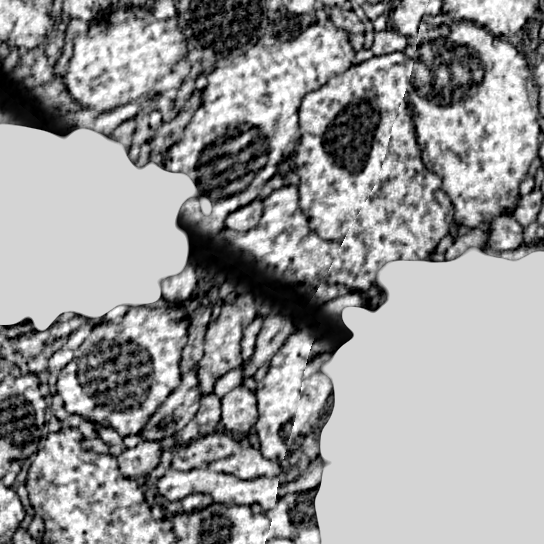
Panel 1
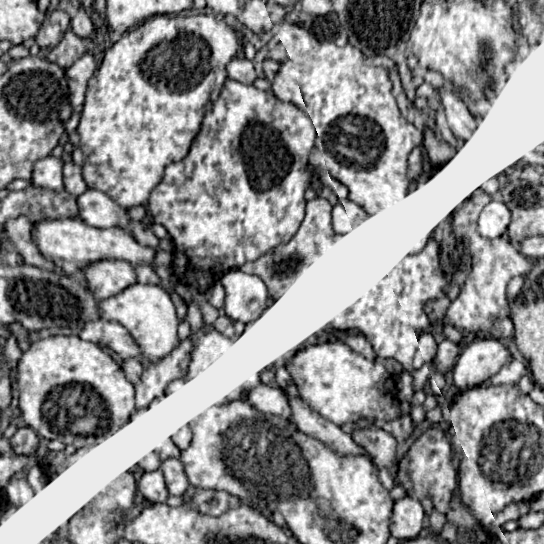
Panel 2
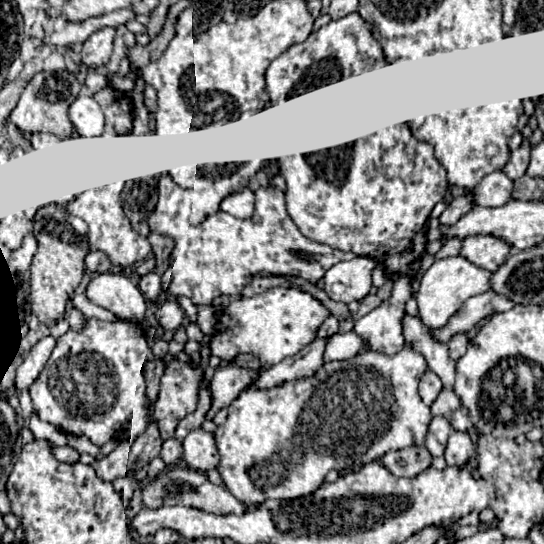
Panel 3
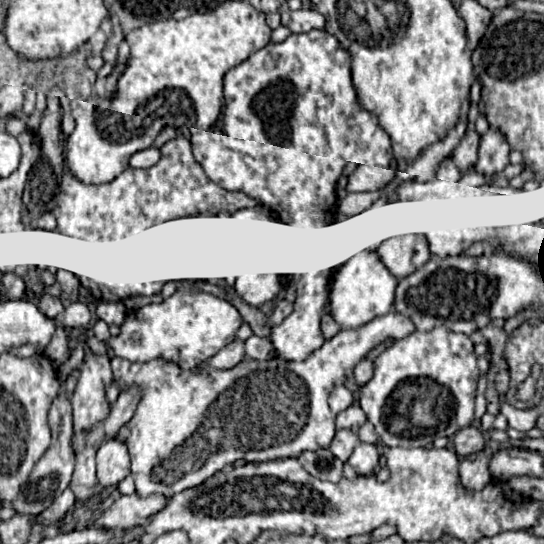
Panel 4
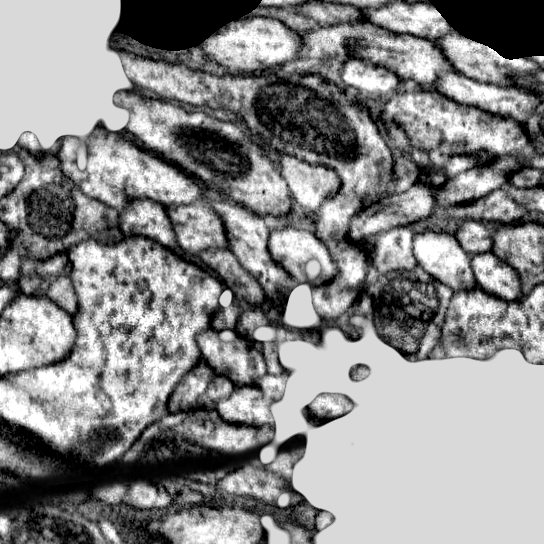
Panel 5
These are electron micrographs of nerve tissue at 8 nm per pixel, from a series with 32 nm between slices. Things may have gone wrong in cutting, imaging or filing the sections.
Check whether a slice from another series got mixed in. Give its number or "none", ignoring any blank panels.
5

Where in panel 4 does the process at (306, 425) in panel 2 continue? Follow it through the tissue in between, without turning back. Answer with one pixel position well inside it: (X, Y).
(233, 352)

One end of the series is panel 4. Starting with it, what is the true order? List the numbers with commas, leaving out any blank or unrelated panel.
4, 1, 3, 2

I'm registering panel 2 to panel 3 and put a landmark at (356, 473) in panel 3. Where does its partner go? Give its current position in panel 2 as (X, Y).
(256, 515)

